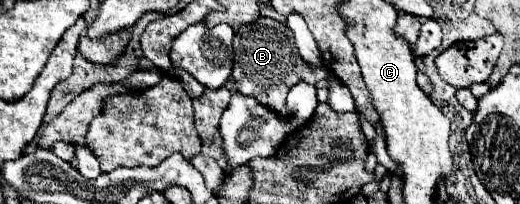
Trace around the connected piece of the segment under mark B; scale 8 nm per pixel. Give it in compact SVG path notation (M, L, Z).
M257 18L255 22L241 26L235 32L233 48L235 48L235 60L233 60L233 72L231 72L233 88L243 96L255 96L259 104L275 110L281 118L291 116L291 112L285 106L285 98L291 86L299 82L315 84L317 80L323 80L329 76L329 70L325 70L323 66L317 68L307 64L297 52L293 32L285 24L271 18Z

